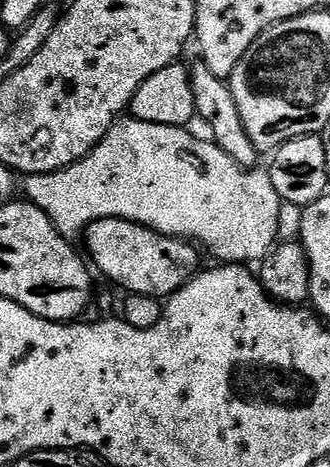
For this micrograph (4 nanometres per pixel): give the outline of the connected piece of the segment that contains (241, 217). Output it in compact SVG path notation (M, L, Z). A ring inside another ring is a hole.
M132 115L123 116L115 120L106 138L87 157L54 173L29 174L23 185L21 182L21 192L23 189L25 200L40 207L40 211L52 219L56 232L67 239L81 238L93 221L119 217L157 233L191 242L203 250L206 248L218 263L261 262L271 254L279 240L278 220L284 210L284 203L276 195L276 187L272 187L269 172L258 173L257 168L243 169L224 155L213 140L201 141L190 131L186 127L144 123Z

